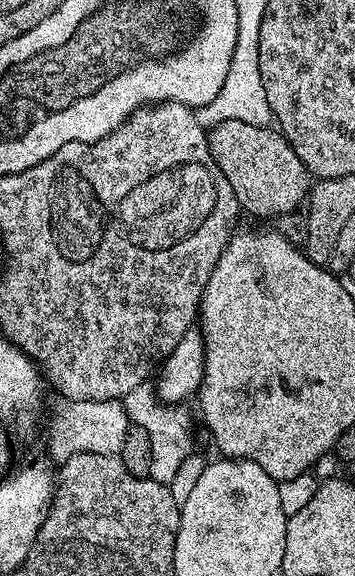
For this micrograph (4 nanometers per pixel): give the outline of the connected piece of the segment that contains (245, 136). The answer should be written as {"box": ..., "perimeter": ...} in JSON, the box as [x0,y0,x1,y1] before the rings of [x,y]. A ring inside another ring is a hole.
{"box":[207,119,310,217],"perimeter":[[[228,119],[226,123],[211,126],[207,135],[210,155],[214,155],[214,163],[218,163],[222,175],[226,175],[226,183],[230,183],[236,202],[245,214],[248,212],[252,217],[284,217],[305,204],[310,188],[309,171],[302,159],[294,155],[294,147],[290,147],[288,140],[275,128]]]}

